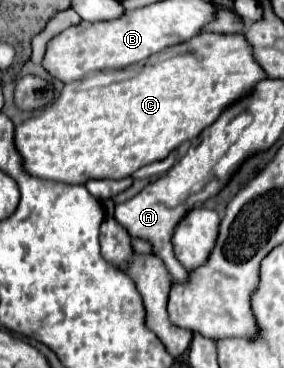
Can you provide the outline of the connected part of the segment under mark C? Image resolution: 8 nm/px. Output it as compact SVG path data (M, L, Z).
M242 32L202 33L176 46L126 69L96 70L80 80L64 84L62 94L48 104L48 108L16 126L16 148L22 152L26 172L36 178L66 184L84 184L92 178L128 178L138 168L164 160L170 152L198 138L200 132L208 128L208 124L214 124L226 108L252 94L256 84L268 78L268 74L260 70L260 64L256 64L252 46Z

